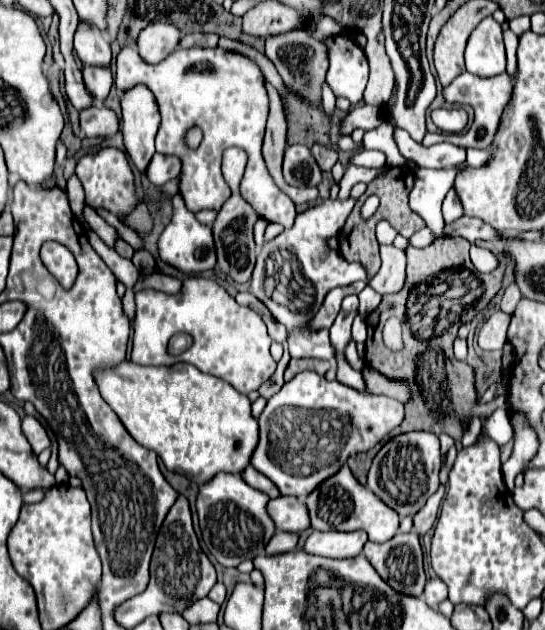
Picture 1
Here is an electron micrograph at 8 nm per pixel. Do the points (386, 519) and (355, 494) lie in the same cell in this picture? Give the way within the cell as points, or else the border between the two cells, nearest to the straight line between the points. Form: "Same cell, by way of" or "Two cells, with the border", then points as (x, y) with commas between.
Same cell, by way of (368, 512)

